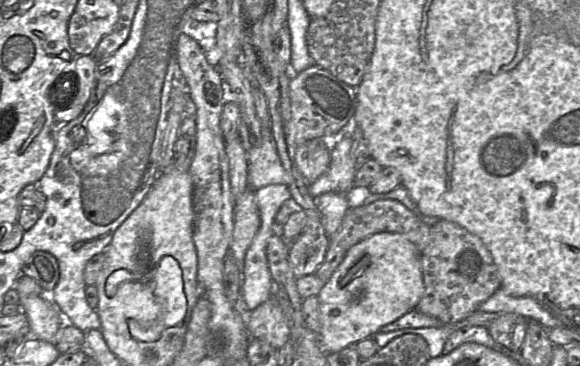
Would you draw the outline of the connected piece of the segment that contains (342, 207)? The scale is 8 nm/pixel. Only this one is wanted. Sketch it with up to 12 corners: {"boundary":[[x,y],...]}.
{"boundary":[[348,194],[314,198],[321,224],[333,237],[349,207]]}

